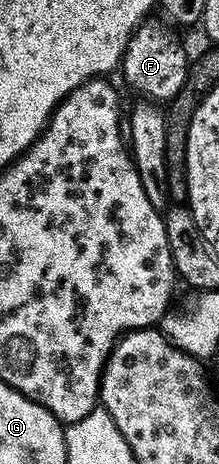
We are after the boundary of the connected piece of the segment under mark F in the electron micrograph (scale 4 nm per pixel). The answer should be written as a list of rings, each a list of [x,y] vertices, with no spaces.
[[[149,17],[136,28],[135,33],[130,37],[130,41],[124,50],[124,58],[120,60],[119,70],[124,71],[124,79],[137,91],[137,96],[151,101],[157,105],[167,104],[182,89],[182,85],[188,76],[190,66],[190,55],[184,52],[184,47],[180,44],[180,39],[175,30],[167,23],[156,17]]]

